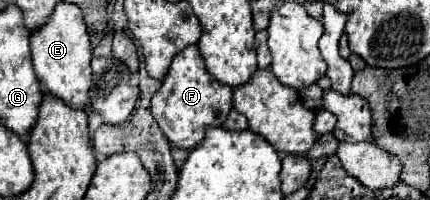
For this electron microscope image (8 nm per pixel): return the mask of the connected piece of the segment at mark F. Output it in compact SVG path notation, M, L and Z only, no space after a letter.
M187 46L173 58L173 64L163 80L161 90L151 98L151 112L159 122L165 138L181 150L193 150L203 142L207 126L223 126L227 114L233 108L233 90L219 84L205 70L205 62L197 46Z

